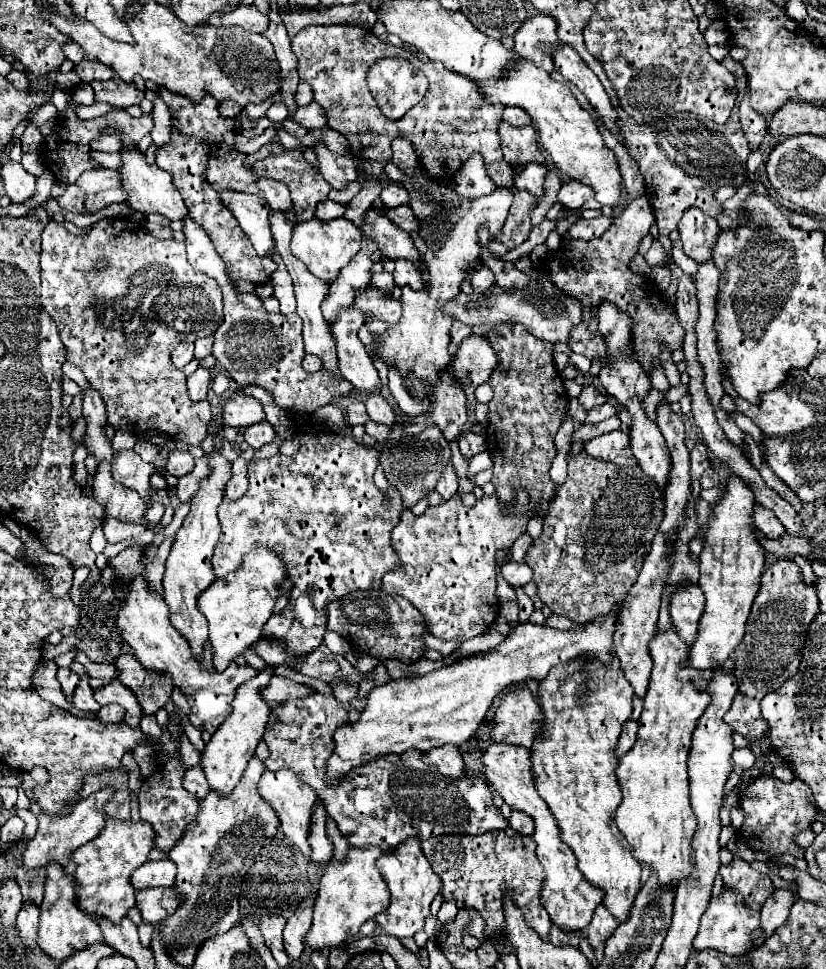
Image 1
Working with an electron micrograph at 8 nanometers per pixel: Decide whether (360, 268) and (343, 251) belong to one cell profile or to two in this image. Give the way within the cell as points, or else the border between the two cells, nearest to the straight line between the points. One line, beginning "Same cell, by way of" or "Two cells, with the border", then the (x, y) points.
Two cells, with the border (329, 284), (335, 282), (340, 271), (347, 267), (348, 263), (351, 263), (352, 257), (360, 251), (363, 236)

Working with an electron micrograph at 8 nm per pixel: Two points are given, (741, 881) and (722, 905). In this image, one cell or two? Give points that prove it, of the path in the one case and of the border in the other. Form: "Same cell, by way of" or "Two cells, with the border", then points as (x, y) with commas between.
Two cells, with the border (725, 886), (735, 889), (737, 892), (739, 892), (739, 894), (742, 894), (742, 897), (745, 899), (746, 905), (748, 905), (748, 907), (760, 910)

